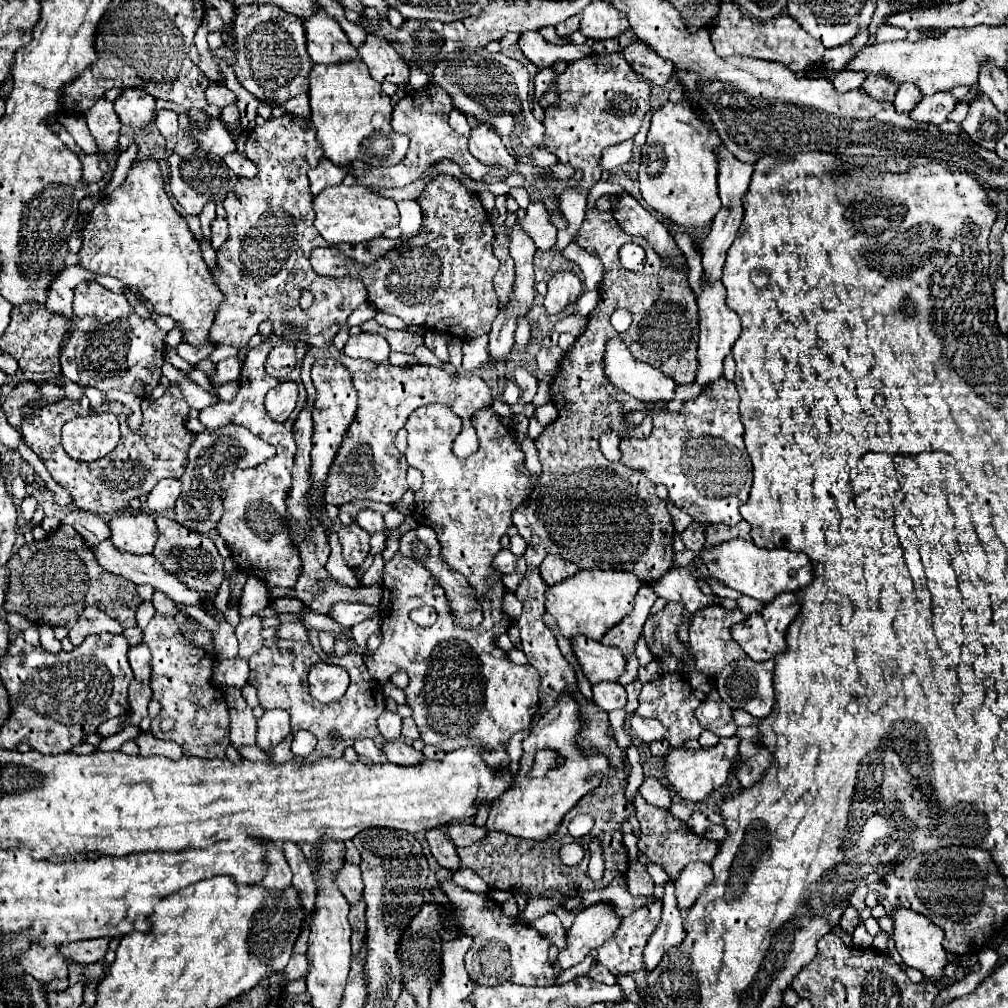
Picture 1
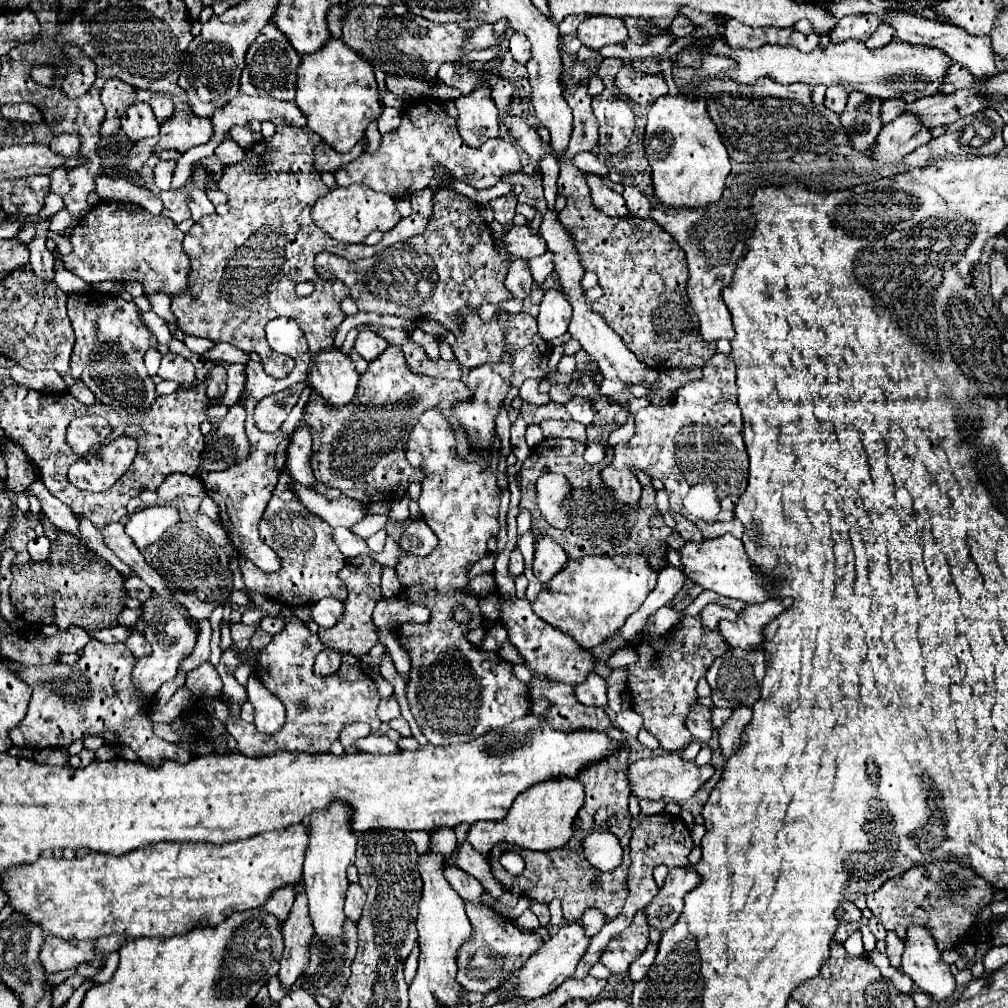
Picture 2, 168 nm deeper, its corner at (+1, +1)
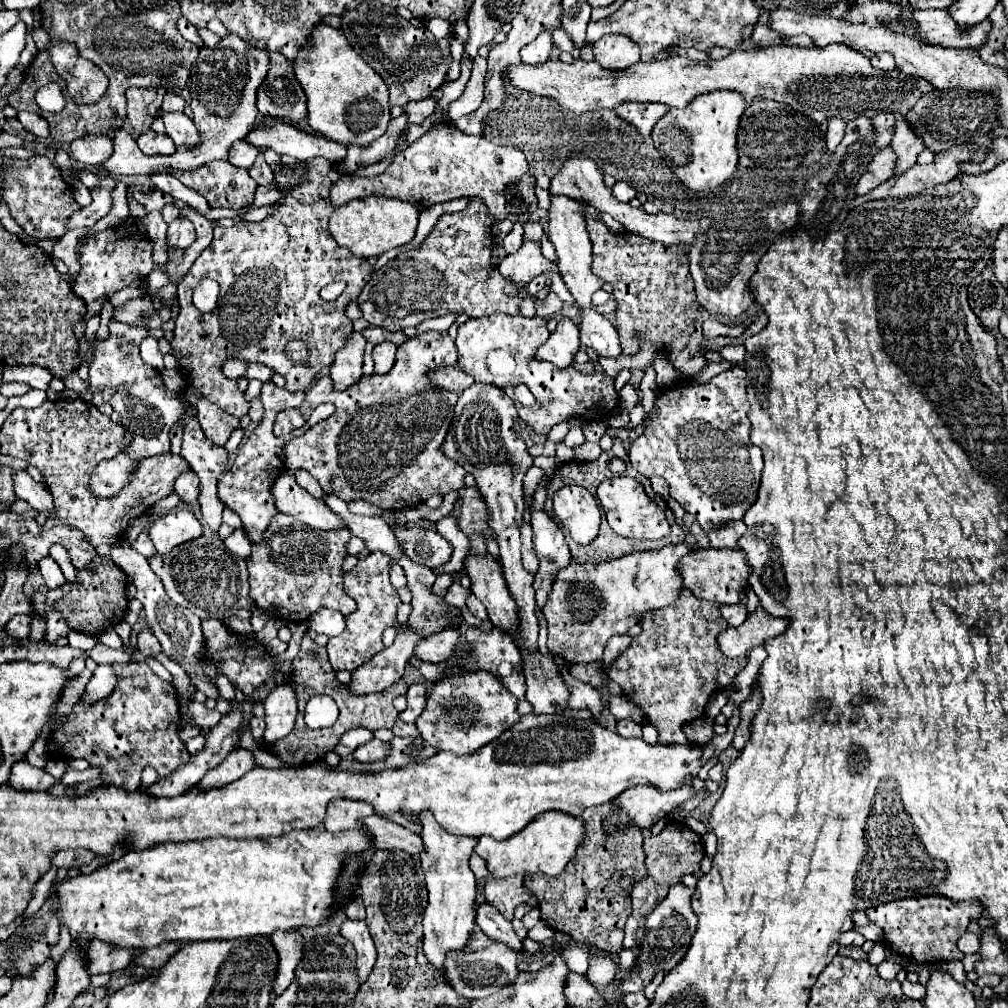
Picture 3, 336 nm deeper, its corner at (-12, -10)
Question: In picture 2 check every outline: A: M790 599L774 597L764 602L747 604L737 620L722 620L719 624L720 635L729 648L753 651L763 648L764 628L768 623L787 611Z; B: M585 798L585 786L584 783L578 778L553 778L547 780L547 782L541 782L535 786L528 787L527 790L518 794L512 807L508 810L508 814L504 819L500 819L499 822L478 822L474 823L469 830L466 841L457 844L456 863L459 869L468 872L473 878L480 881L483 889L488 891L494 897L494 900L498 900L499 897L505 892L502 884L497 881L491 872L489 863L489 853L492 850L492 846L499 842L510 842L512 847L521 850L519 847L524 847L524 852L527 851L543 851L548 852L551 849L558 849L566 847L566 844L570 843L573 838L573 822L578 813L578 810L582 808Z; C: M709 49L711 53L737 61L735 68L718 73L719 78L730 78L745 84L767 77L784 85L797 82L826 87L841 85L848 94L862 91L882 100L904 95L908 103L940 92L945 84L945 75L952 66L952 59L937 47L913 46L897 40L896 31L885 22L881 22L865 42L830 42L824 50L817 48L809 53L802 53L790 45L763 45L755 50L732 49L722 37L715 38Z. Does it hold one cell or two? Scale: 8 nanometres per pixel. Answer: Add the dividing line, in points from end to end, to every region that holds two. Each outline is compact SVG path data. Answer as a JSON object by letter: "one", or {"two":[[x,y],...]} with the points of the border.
{"A":"one","B":{"two":[[466,840],[477,850],[487,857]]},"C":{"two":[[895,39],[874,49],[868,47],[865,42]]}}

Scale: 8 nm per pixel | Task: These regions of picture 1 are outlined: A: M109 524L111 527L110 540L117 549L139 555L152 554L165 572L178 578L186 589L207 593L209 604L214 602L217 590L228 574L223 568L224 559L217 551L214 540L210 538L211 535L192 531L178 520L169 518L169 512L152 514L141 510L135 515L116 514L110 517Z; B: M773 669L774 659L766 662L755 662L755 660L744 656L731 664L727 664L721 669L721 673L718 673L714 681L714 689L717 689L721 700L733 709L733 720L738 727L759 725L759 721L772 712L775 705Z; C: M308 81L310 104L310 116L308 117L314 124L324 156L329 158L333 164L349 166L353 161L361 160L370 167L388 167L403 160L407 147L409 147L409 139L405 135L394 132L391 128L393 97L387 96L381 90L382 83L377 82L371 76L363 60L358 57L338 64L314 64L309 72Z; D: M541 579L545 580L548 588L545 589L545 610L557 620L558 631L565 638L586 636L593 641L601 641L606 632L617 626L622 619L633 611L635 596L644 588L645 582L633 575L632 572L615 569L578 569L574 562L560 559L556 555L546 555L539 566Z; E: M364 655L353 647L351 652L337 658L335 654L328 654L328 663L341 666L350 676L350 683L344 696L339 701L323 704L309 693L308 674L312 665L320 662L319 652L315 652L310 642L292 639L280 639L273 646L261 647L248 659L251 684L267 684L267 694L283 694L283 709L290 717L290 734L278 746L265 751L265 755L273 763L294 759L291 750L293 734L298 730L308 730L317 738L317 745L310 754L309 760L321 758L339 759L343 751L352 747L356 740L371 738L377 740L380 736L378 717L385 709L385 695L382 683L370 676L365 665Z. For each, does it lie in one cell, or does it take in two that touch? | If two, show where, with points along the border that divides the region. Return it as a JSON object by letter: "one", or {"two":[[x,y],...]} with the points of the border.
{"A":{"two":[[155,514],[158,536],[151,550],[152,553]]},"B":{"two":[[733,710],[738,708],[745,709],[758,721]]},"C":"one","D":{"two":[[578,569],[574,574],[568,575],[548,586]]},"E":"one"}

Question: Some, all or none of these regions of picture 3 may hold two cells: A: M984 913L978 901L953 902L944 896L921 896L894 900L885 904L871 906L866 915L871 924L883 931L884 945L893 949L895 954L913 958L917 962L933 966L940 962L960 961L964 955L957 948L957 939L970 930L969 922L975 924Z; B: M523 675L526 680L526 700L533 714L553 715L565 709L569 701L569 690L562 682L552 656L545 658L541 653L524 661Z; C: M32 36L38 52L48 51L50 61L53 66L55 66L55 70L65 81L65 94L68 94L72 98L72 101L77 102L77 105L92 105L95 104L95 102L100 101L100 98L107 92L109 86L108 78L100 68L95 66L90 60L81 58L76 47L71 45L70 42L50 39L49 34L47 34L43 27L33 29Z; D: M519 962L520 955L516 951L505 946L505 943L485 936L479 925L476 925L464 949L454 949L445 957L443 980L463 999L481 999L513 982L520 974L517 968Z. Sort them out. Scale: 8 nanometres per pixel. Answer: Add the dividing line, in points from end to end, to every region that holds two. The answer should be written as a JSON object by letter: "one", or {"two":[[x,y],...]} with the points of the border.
{"A":"one","B":"one","C":"one","D":"one"}

